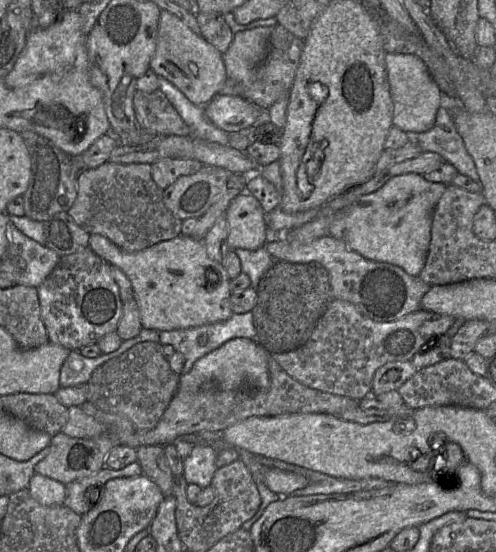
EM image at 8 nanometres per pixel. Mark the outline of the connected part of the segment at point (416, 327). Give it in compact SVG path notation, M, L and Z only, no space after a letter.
M334 298L310 338L297 349L271 353L291 377L320 391L361 400L372 392L375 371L391 361L410 361L432 338L445 334L456 318L420 309L392 322L377 322L363 315L352 303Z

